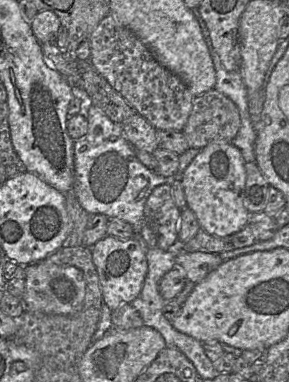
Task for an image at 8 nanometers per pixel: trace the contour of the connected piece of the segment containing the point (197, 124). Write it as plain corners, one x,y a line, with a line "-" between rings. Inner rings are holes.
213,88
194,97
192,110
182,132
189,149
202,149
216,140
231,142
240,126
241,118
236,104

